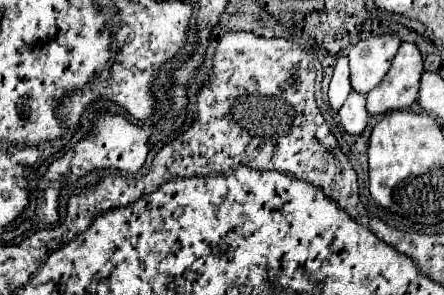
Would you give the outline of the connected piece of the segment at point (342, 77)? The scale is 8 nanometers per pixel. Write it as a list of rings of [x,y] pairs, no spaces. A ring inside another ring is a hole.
[[[338,58],[332,80],[330,80],[330,90],[328,90],[330,106],[334,110],[338,110],[342,106],[342,102],[346,100],[346,96],[350,94],[350,90],[352,90],[352,86],[350,86],[350,78],[348,78],[348,60]]]

